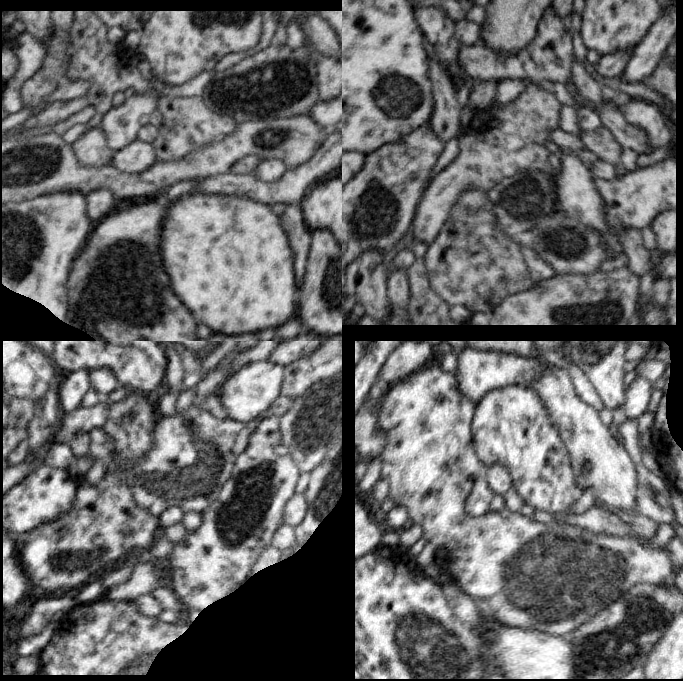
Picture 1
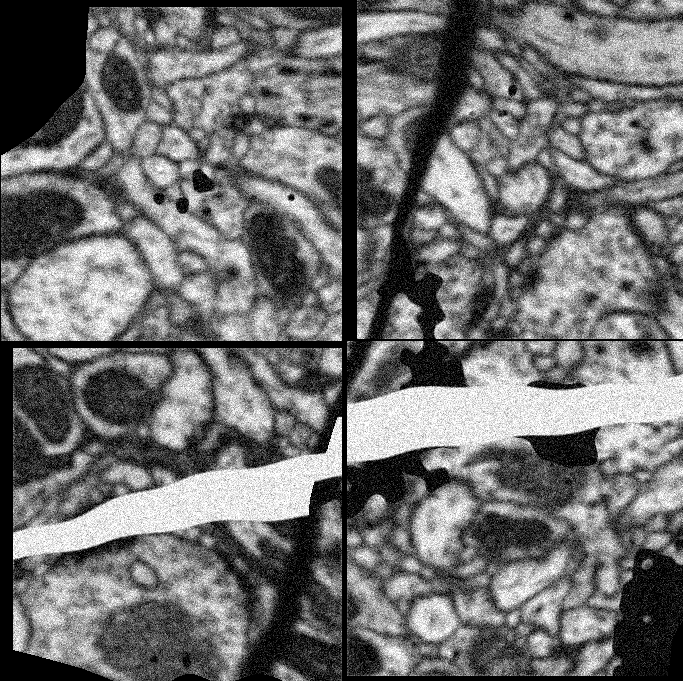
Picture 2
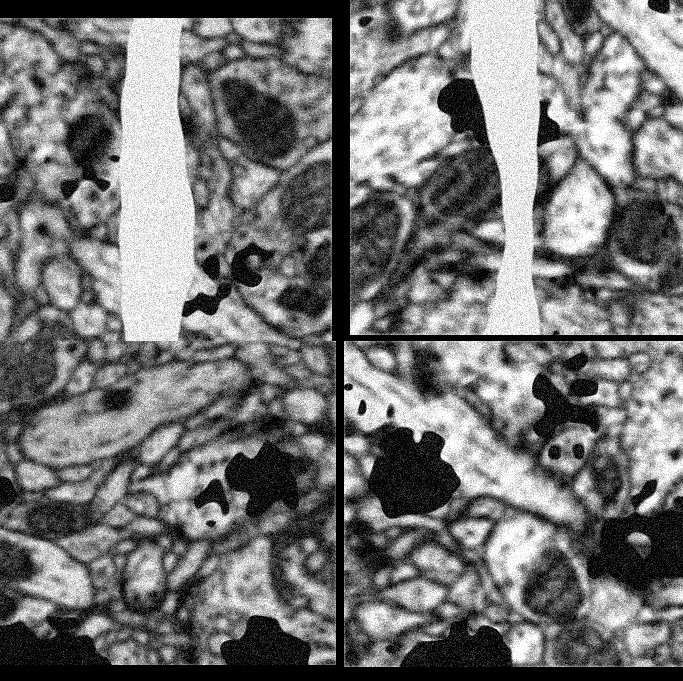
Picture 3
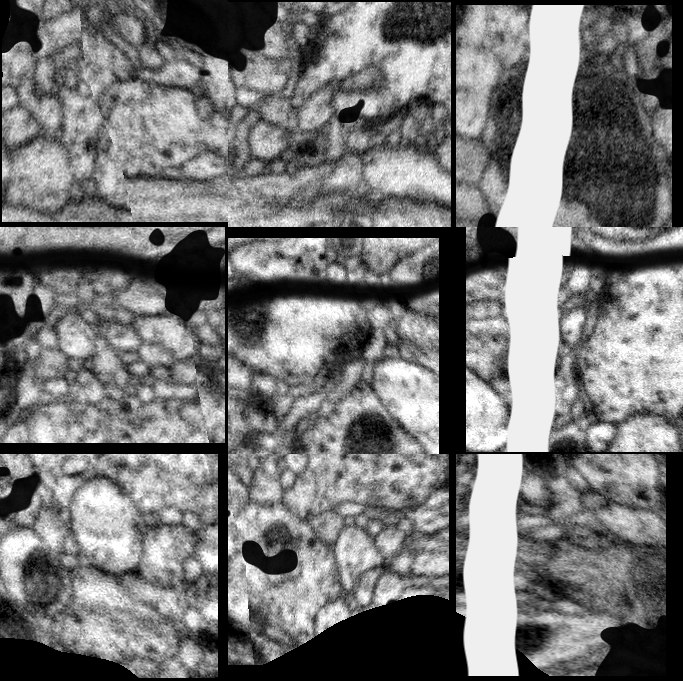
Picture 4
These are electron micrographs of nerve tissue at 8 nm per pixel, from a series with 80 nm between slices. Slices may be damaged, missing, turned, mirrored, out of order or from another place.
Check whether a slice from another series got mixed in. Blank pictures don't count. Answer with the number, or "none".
4

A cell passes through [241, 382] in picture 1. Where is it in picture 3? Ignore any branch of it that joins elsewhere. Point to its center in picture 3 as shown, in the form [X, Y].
[523, 647]

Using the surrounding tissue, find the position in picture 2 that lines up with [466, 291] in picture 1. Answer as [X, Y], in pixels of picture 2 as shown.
[276, 104]

